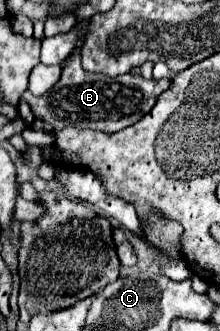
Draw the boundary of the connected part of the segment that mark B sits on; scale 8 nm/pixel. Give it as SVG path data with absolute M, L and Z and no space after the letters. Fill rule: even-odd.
M72 53L68 63L62 67L60 81L42 97L32 97L30 93L24 93L18 105L18 113L30 129L38 131L56 133L64 127L84 127L104 133L116 133L138 123L154 107L160 93L164 93L168 87L168 79L146 81L130 73L118 77L88 73L80 65L80 53ZM24 107L30 107L30 111L24 111Z

